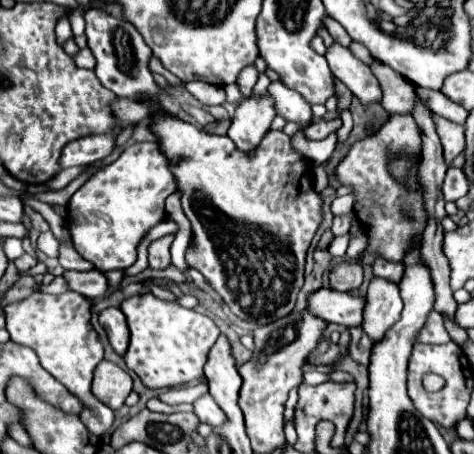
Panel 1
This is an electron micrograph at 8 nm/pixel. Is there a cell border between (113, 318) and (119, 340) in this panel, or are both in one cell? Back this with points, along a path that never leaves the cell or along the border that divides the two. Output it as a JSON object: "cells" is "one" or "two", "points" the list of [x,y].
{"cells":"one","points":[[114,329]]}

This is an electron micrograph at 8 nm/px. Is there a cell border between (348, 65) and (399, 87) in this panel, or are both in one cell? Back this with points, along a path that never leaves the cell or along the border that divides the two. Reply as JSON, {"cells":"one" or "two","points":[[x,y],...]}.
{"cells":"two","points":[[370,67],[372,73],[378,78],[378,81],[381,83],[383,95],[382,100],[380,102]]}

